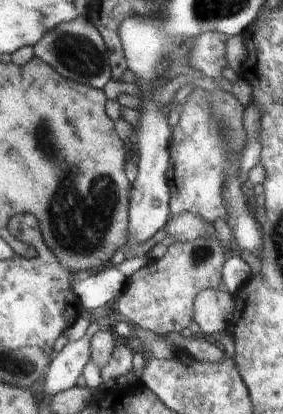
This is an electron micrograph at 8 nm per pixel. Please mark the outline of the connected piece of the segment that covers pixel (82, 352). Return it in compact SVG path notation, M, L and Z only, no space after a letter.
M91 323L85 336L75 342L67 342L64 348L52 355L44 376L44 392L55 396L59 392L71 390L81 376L85 364L89 362L89 340L98 331L98 325Z

